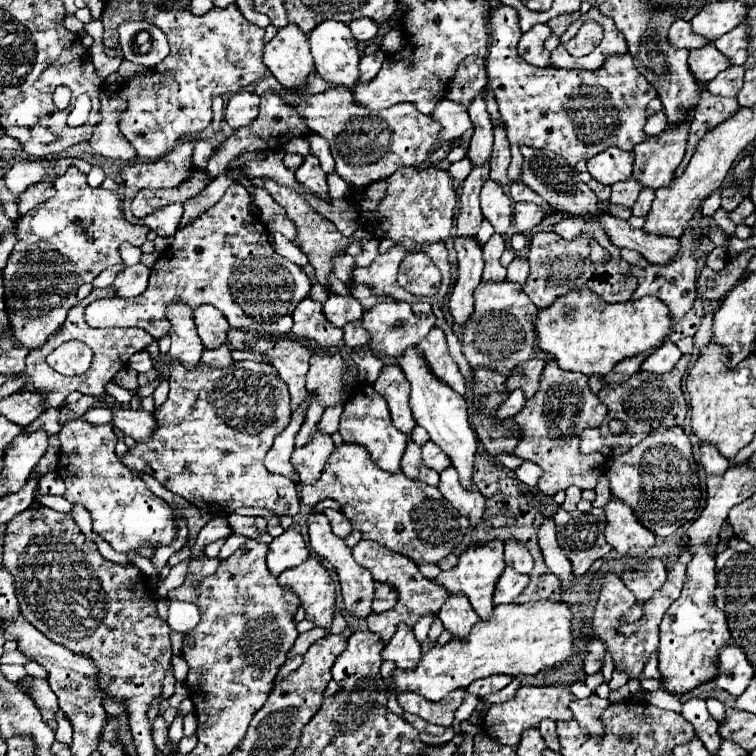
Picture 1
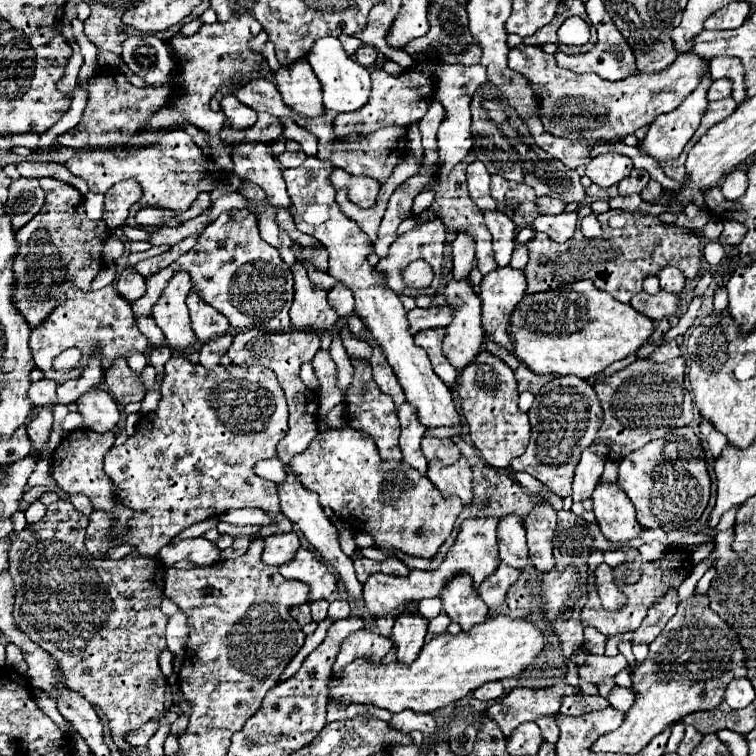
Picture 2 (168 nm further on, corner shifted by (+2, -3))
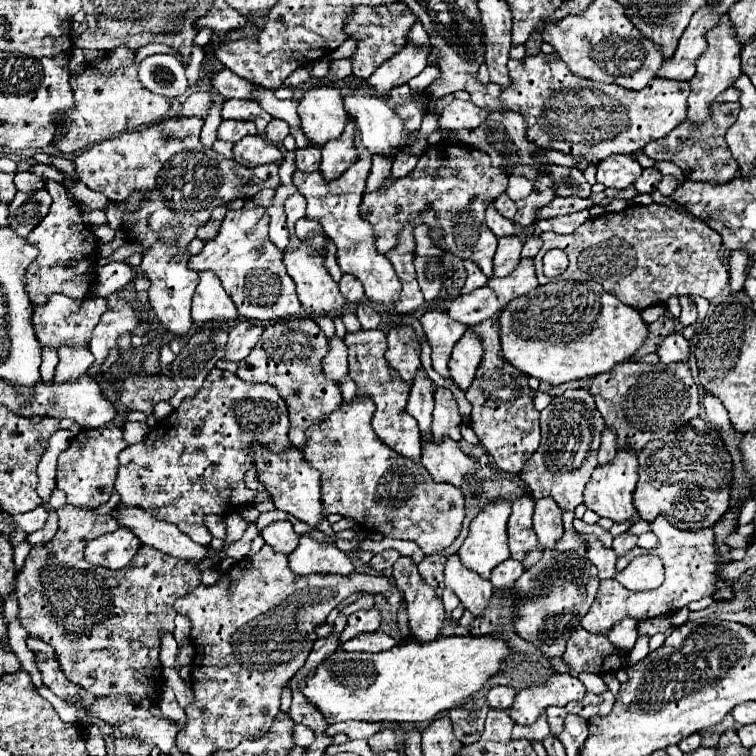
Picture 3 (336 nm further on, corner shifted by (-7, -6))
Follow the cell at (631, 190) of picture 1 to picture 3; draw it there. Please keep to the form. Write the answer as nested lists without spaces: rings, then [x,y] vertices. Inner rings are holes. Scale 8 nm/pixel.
[[[645,168],[643,174],[633,182],[637,192],[653,192],[661,180],[661,172],[657,168]]]

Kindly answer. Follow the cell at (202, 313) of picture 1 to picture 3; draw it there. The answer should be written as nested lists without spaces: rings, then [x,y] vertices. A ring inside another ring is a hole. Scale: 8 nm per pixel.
[[[199,272],[199,286],[193,294],[193,322],[203,326],[207,322],[217,326],[233,326],[237,320],[237,308],[229,294],[223,290],[219,278],[213,272]]]

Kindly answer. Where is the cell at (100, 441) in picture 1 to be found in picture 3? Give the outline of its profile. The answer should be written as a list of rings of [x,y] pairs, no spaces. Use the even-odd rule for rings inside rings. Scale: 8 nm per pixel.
[[[117,426],[81,430],[73,438],[71,446],[59,454],[59,464],[57,464],[57,488],[67,494],[67,502],[89,508],[99,506],[99,502],[107,502],[119,468],[117,456],[125,448],[127,442],[123,440],[123,430]]]

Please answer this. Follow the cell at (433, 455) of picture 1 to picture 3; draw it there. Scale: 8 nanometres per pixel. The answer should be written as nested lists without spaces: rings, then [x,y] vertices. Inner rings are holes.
[[[441,386],[435,390],[435,410],[433,410],[433,438],[439,442],[443,436],[453,440],[461,440],[459,434],[461,416],[457,412],[457,402],[451,394],[449,386]]]

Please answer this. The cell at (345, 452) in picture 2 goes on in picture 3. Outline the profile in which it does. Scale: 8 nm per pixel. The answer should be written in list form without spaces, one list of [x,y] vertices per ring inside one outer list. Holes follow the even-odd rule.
[[[359,394],[351,402],[343,402],[335,412],[325,416],[321,424],[315,424],[307,434],[305,458],[321,474],[321,502],[325,516],[341,514],[353,518],[359,526],[365,526],[369,532],[379,532],[389,538],[413,540],[419,544],[425,556],[431,556],[439,550],[445,550],[461,532],[461,522],[465,518],[463,494],[453,484],[433,482],[429,472],[399,452],[393,452],[371,428],[373,418],[371,396]]]

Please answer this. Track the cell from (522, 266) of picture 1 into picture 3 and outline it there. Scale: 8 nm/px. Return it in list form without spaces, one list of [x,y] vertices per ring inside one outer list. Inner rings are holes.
[[[527,236],[525,242],[523,242],[523,250],[521,250],[521,256],[523,258],[535,258],[537,252],[541,248],[541,238],[539,236]]]

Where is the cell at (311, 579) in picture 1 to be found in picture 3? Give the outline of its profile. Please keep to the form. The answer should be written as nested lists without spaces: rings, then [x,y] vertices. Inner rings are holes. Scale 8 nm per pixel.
[[[301,536],[299,546],[289,554],[289,568],[299,576],[309,574],[351,574],[353,562],[333,542]]]

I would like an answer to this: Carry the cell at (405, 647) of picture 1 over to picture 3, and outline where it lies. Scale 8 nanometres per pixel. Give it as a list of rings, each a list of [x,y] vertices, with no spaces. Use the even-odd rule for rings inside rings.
[[[403,556],[393,564],[393,578],[407,600],[407,614],[413,638],[417,642],[435,640],[445,620],[441,598],[429,584],[423,582],[411,558]]]

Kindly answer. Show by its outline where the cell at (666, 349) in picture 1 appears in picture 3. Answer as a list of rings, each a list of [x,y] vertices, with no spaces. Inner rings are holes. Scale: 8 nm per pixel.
[[[673,332],[663,340],[657,354],[659,354],[661,362],[665,362],[665,364],[681,362],[681,360],[685,360],[689,356],[689,342],[679,332]]]

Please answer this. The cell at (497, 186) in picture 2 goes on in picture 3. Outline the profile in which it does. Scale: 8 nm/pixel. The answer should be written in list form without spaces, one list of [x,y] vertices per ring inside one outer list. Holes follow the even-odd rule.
[[[501,194],[501,196],[495,200],[495,208],[497,208],[497,212],[501,212],[501,216],[513,220],[513,216],[515,216],[515,202],[509,200],[507,194]]]

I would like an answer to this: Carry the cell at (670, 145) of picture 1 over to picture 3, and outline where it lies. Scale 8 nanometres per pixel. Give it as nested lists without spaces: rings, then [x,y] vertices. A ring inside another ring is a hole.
[[[721,16],[719,24],[707,32],[707,50],[697,60],[697,72],[691,78],[691,94],[689,94],[689,110],[687,120],[693,124],[705,122],[709,114],[709,104],[715,98],[733,86],[733,82],[741,76],[741,44],[733,36],[733,24],[729,24],[729,16]]]

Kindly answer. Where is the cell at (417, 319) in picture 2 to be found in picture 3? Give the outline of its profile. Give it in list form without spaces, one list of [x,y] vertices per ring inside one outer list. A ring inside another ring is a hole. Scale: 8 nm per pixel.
[[[483,286],[483,288],[473,290],[471,294],[459,296],[451,304],[449,316],[467,326],[473,326],[483,320],[495,318],[499,314],[499,310],[501,310],[501,304],[497,300],[497,294],[489,286]]]

